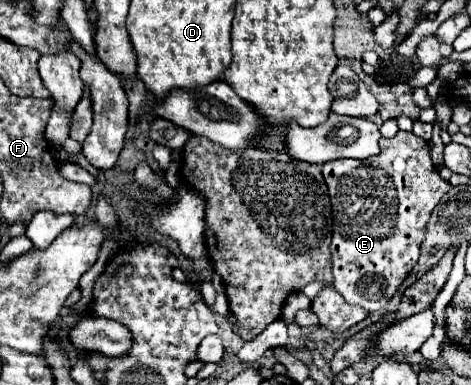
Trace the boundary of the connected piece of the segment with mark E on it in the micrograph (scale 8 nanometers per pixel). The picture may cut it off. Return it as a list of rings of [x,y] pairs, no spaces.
[[[398,131],[392,139],[380,139],[380,155],[364,161],[356,159],[334,159],[322,165],[322,175],[328,185],[334,231],[332,231],[332,287],[354,305],[368,311],[380,311],[404,283],[412,267],[420,257],[420,243],[424,241],[426,223],[438,205],[438,201],[450,191],[450,183],[438,175],[430,159],[428,143],[414,135]]]

